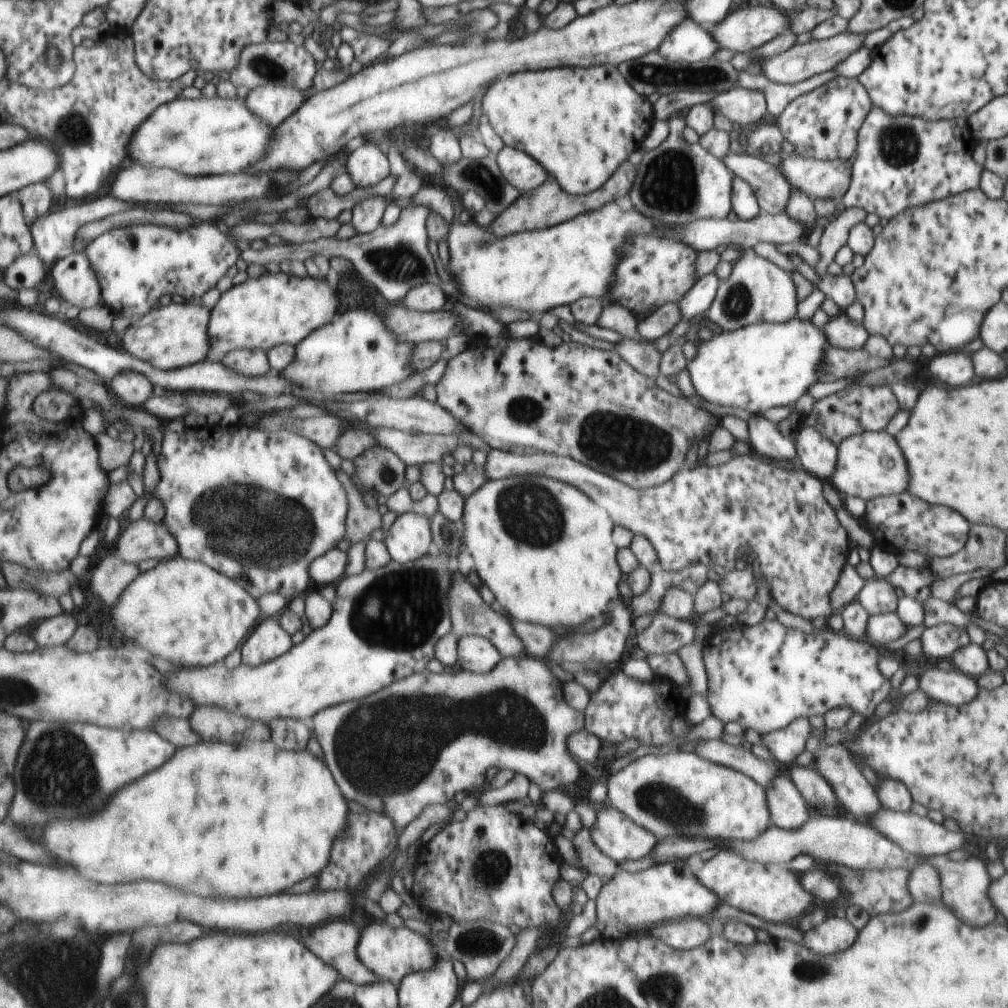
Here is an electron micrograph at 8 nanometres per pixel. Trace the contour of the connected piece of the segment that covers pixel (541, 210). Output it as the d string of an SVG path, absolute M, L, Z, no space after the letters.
M627 159L616 168L611 178L604 183L603 187L596 191L582 195L573 195L561 189L553 178L548 177L543 184L540 184L533 191L521 192L520 195L507 207L501 211L487 226L487 229L498 239L507 235L515 235L519 232L531 232L546 229L568 220L576 219L577 216L596 211L603 208L605 204L611 204L617 198L623 198L631 191L632 183L635 182L636 167Z

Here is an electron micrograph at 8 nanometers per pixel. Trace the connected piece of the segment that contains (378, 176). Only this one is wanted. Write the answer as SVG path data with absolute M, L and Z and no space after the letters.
M369 142L363 143L347 156L345 168L351 178L355 189L375 186L391 171L391 162L387 162L387 156Z

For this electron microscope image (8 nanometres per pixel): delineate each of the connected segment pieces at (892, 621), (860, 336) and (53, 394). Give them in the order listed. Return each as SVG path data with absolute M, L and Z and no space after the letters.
M894 612L868 615L867 624L865 624L865 636L867 636L865 642L885 650L885 644L897 640L905 631L903 622Z
M843 312L829 318L821 328L821 332L825 334L829 346L841 350L861 349L869 336L861 323L849 320Z
M51 390L39 394L33 402L33 413L44 421L61 422L66 420L73 408L79 405L78 400L62 390Z

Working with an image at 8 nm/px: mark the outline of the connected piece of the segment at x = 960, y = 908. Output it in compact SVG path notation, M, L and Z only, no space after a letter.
M947 855L935 856L924 856L922 861L918 863L924 863L932 866L938 872L940 880L940 889L941 889L941 900L951 912L957 912L957 916L961 920L965 920L967 924L973 924L973 926L983 926L987 922L991 922L995 918L995 910L991 906L991 902L987 900L987 886L989 886L989 876L987 876L987 870L985 870L985 864L981 860L963 860L963 861L953 861L949 860Z

